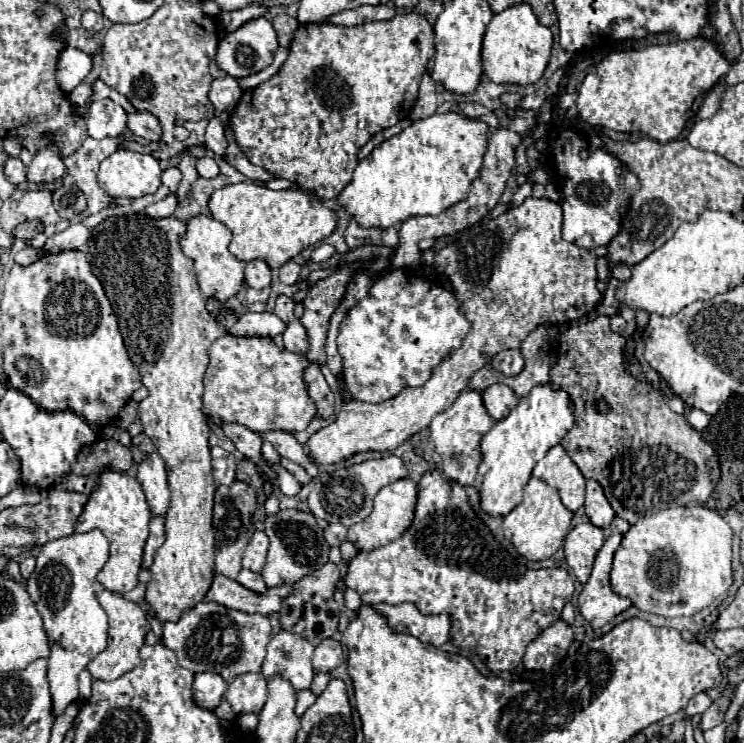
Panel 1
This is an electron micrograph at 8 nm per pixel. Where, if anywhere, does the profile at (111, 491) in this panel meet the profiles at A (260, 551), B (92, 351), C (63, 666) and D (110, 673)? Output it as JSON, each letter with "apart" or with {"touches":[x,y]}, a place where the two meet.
{"A":"apart","B":"apart","C":{"touches":[108,548]},"D":{"touches":[113,591]}}

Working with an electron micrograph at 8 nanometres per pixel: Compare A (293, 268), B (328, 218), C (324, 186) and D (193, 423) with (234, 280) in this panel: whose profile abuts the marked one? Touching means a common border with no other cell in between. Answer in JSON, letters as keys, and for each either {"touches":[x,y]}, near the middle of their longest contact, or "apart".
{"A":"apart","B":{"touches":[230,240]},"C":"apart","D":{"touches":[192,261]}}

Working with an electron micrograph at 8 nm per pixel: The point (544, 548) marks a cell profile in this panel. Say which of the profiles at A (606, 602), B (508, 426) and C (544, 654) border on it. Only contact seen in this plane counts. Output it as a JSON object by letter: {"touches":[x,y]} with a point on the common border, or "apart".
{"A":"apart","B":{"touches":[522,498]},"C":"apart"}

